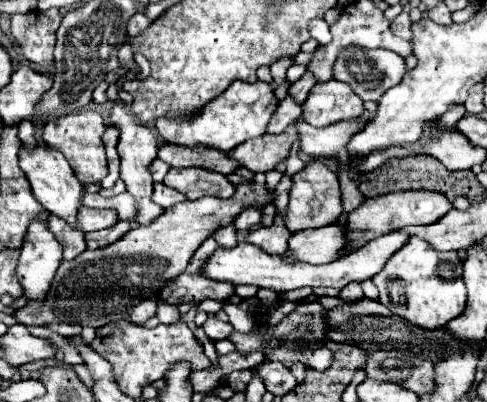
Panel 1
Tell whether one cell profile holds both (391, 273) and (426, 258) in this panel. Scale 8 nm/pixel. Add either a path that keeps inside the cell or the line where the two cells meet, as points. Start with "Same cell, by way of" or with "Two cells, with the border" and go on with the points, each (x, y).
Same cell, by way of (408, 267)

